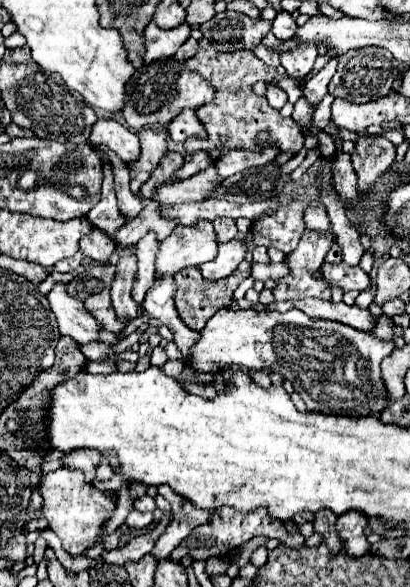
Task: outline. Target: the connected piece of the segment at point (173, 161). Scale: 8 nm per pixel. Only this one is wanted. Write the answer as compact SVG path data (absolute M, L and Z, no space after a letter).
M177 152L165 154L165 156L161 158L159 166L151 172L151 178L143 184L143 188L141 188L143 198L151 198L153 186L155 186L157 182L167 182L169 178L177 178L177 176L175 176L175 170L177 170L181 164L183 164L183 156L181 156L181 154L177 154Z

